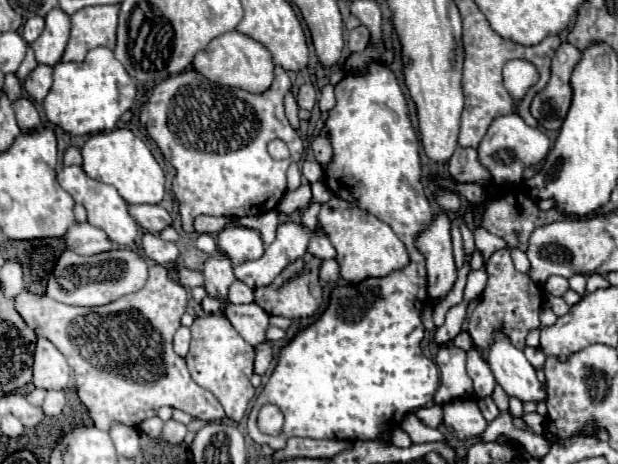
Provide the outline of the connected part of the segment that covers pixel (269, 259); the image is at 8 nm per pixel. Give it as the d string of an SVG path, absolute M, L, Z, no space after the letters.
M282 223L278 227L278 235L274 243L266 247L260 259L246 261L234 267L236 279L242 279L252 289L270 285L288 263L292 263L294 259L306 253L310 235L312 233L304 229L300 223Z

